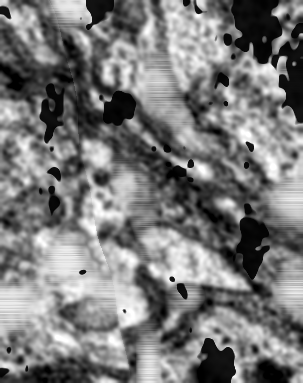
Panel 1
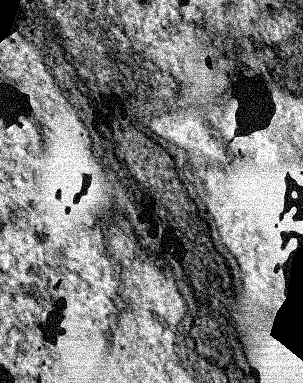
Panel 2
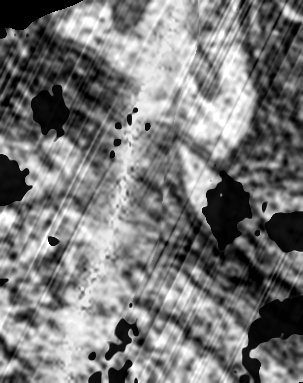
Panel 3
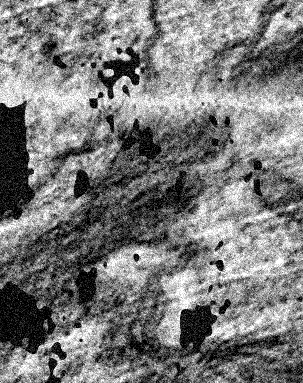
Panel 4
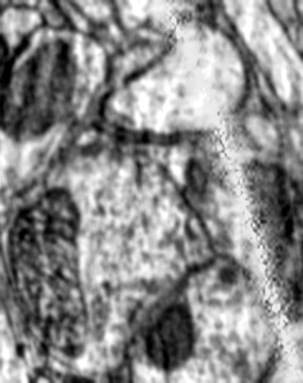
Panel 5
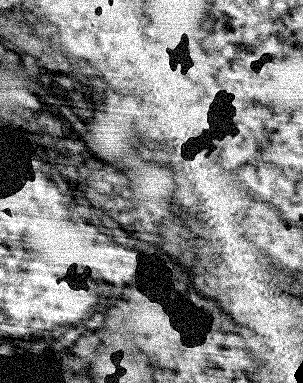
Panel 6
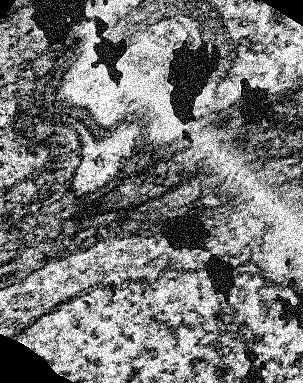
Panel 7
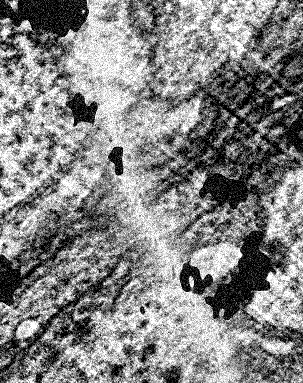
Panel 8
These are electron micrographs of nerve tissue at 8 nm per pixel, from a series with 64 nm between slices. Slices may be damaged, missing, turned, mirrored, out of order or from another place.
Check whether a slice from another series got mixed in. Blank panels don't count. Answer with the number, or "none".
5

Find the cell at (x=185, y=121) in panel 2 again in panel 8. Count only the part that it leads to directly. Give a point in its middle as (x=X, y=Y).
(x=207, y=265)

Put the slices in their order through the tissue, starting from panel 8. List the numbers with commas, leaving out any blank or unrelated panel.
8, 6, 2, 3, 7, 4, 1

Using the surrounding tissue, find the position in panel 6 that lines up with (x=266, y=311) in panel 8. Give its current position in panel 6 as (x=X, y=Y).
(x=44, y=308)

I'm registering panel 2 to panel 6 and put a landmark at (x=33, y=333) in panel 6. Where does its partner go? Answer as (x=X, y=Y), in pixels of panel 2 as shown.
(x=298, y=103)

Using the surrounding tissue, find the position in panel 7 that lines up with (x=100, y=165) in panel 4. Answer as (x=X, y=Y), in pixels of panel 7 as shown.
(x=162, y=247)

